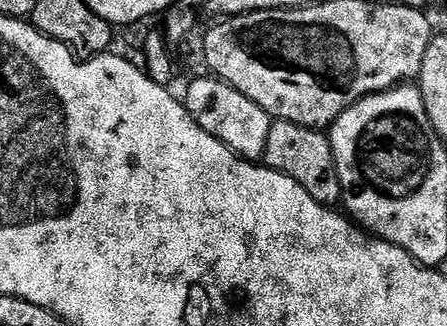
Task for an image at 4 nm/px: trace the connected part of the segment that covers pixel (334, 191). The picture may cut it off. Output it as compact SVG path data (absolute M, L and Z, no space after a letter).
M274 121L267 136L267 148L263 159L280 174L291 176L321 206L336 207L341 202L341 185L335 168L335 156L329 143L328 133L312 126L300 126L294 122Z

